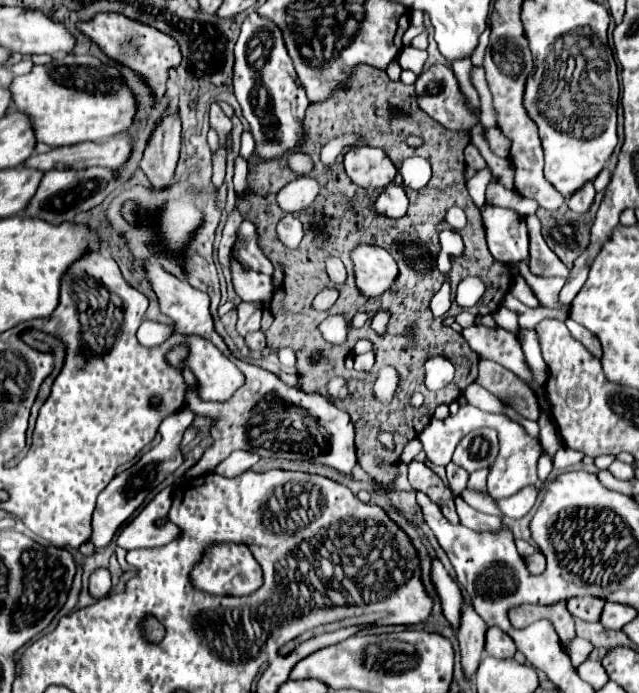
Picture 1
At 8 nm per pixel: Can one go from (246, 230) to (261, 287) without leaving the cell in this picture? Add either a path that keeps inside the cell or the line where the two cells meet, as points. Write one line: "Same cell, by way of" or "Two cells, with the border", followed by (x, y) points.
Two cells, with the border (232, 253), (235, 255), (235, 258), (241, 263), (241, 266), (247, 271), (257, 271), (258, 273), (271, 276)

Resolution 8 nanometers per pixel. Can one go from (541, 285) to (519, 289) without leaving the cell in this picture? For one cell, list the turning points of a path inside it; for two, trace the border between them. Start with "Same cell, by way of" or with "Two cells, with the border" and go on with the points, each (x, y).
Two cells, with the border (516, 275), (524, 277), (524, 279), (527, 281), (527, 284), (531, 287), (531, 290), (533, 290), (534, 295), (539, 299), (540, 305)

